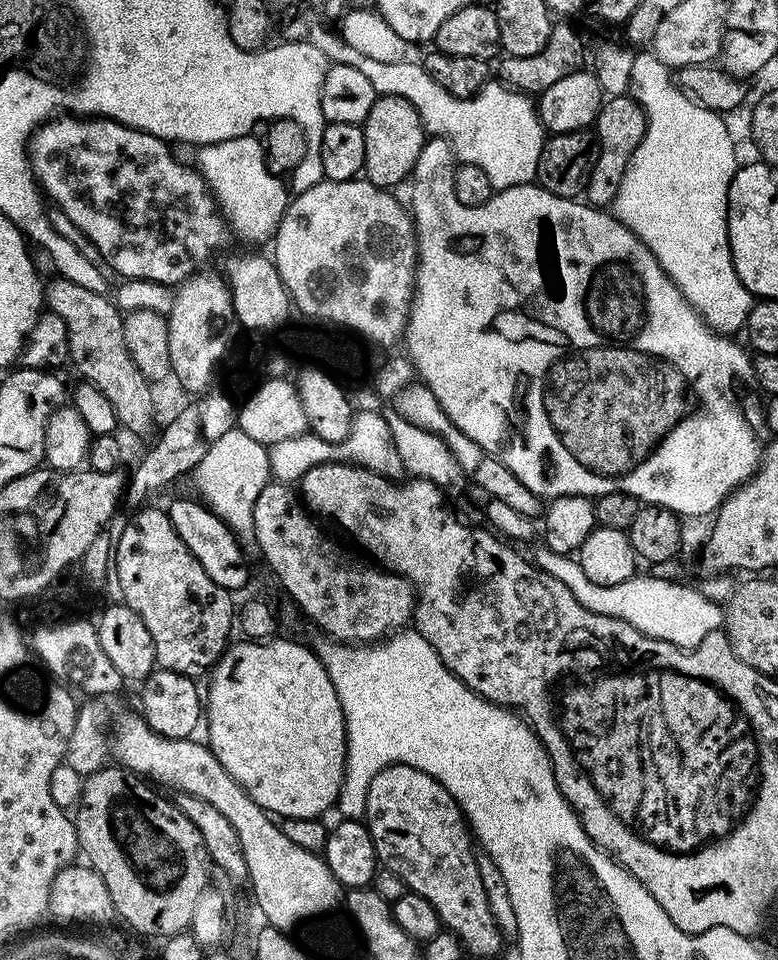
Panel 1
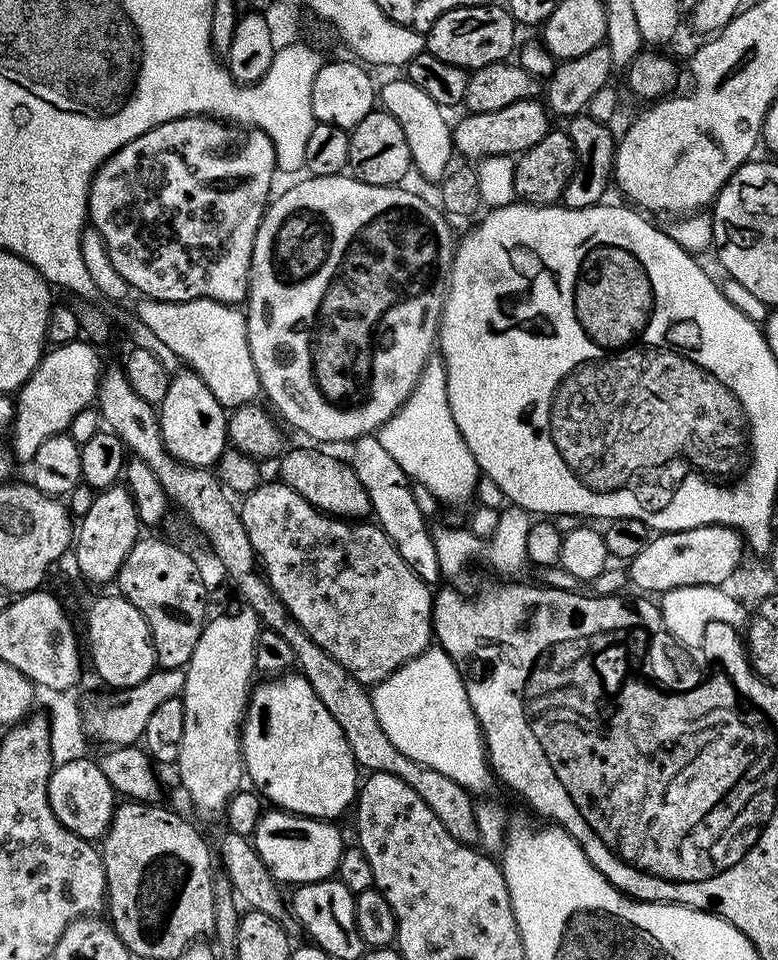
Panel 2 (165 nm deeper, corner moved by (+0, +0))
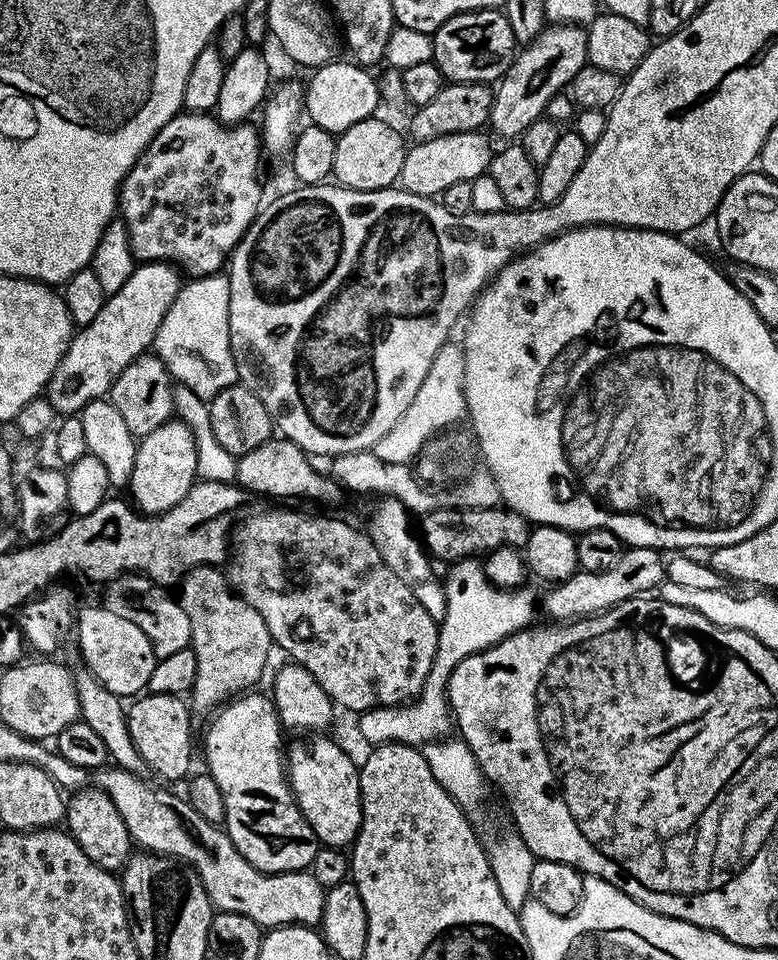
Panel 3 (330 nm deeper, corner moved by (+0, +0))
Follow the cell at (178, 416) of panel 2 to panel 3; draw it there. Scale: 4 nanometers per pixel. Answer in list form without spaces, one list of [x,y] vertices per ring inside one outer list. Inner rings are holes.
[[[168,420],[158,430],[139,437],[134,458],[134,470],[130,477],[131,499],[135,507],[145,514],[169,512],[197,483],[198,454],[194,446],[194,434],[181,420]]]

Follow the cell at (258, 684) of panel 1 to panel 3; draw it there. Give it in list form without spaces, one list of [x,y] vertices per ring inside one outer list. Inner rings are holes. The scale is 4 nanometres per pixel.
[[[308,734],[293,740],[286,748],[286,775],[296,804],[323,847],[347,849],[362,822],[357,761],[352,761],[328,734]]]

